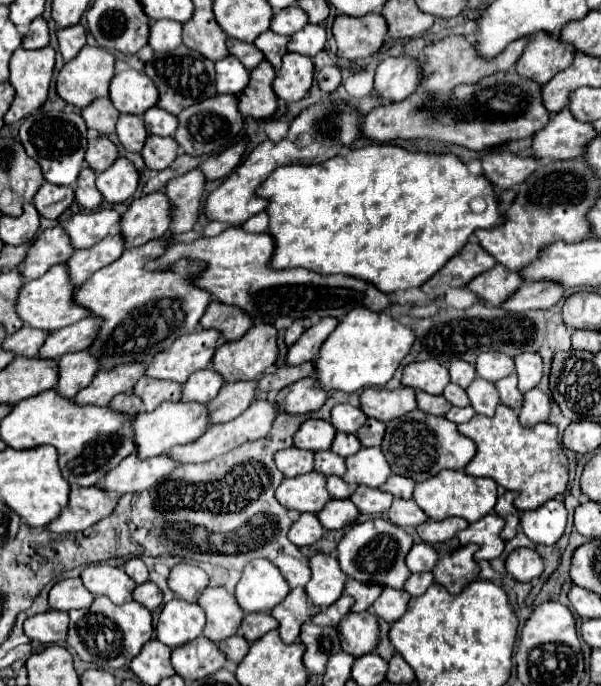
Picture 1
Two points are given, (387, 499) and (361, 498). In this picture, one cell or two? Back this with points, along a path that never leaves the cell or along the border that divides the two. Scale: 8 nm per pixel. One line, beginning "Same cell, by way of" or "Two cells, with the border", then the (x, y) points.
Same cell, by way of (374, 496)

